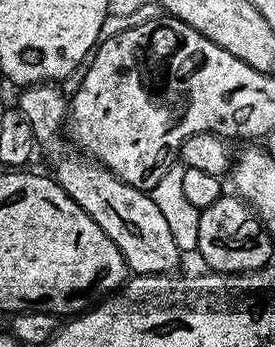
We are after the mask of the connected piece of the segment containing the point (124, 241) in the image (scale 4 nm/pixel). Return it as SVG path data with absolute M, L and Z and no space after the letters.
M35 85L25 88L19 94L22 96L19 97L18 103L16 103L17 110L22 111L24 117L28 117L28 121L32 124L32 133L36 137L41 154L43 151L46 154L47 161L50 162L51 169L49 168L49 170L52 172L54 182L62 186L64 193L68 193L68 197L72 197L72 201L76 201L76 205L80 205L86 210L88 217L92 217L92 221L96 221L96 225L100 225L100 229L104 229L104 233L108 233L112 245L116 245L116 249L120 249L127 268L134 275L177 272L179 270L178 262L184 259L184 253L176 245L176 237L172 237L172 229L168 229L168 221L160 214L160 209L156 205L153 194L141 191L124 181L120 181L120 177L116 177L102 164L95 163L89 155L79 150L67 138L64 134L64 128L68 123L68 99L67 96L62 96L62 91L58 87L61 86Z

